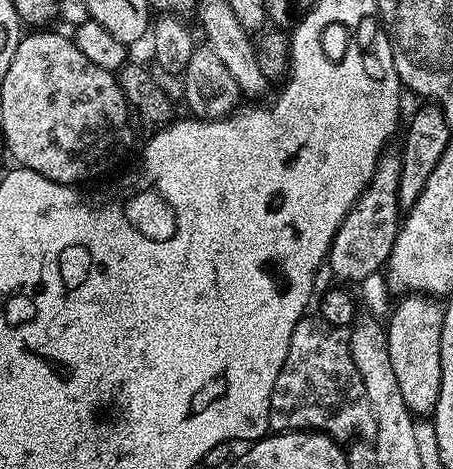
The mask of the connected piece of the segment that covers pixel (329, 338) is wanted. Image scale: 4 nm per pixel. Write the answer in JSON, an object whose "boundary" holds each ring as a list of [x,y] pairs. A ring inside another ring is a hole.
{"boundary":[[[309,314],[302,318],[291,334],[291,346],[287,350],[287,358],[283,362],[283,370],[279,370],[279,378],[275,378],[275,390],[271,390],[271,406],[269,407],[269,426],[274,433],[279,432],[321,432],[331,436],[338,442],[352,442],[358,438],[371,438],[375,434],[375,414],[371,410],[371,402],[367,402],[367,390],[363,390],[363,378],[359,378],[359,370],[351,358],[349,334],[344,328],[336,328],[331,322]]]}

